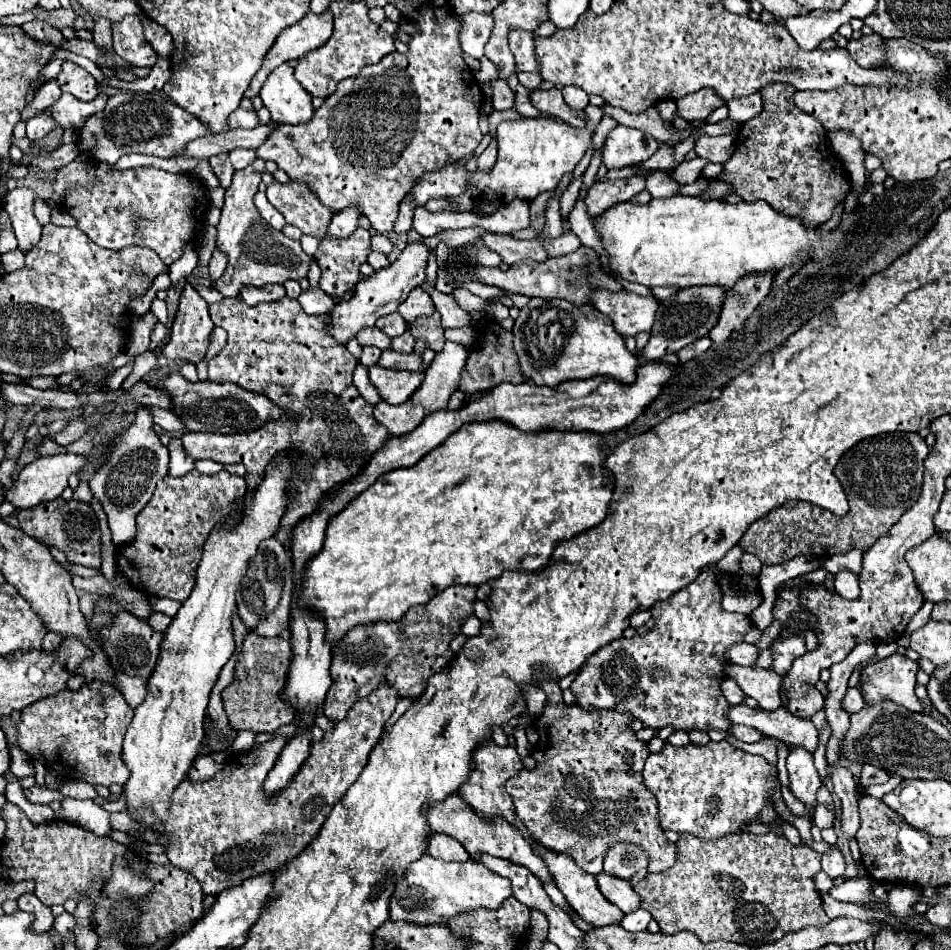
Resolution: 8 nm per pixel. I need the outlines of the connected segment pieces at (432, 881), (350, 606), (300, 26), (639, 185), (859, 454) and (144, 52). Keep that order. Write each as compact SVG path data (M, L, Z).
M424 854L422 858L418 858L416 862L412 862L408 866L408 870L404 872L404 878L396 882L396 890L390 898L390 920L406 920L406 922L414 922L414 924L444 924L448 918L468 912L468 910L476 910L476 908L496 908L500 906L508 896L512 896L512 888L510 882L498 874L492 874L488 868L480 866L474 860L468 862L442 862L438 858L432 858L430 854Z
M492 420L492 422L468 422L450 438L446 438L444 444L440 444L436 450L426 454L416 466L412 468L398 468L384 476L380 476L372 488L368 488L362 496L352 500L340 514L332 518L332 522L326 528L324 548L320 554L316 554L308 562L308 570L302 578L302 594L300 594L300 608L310 608L312 612L318 612L324 616L328 632L326 638L330 642L336 642L340 636L346 634L346 630L354 628L356 624L370 624L376 620L400 620L408 608L416 604L426 604L434 594L442 592L444 588L452 584L474 584L480 586L492 578L500 578L506 570L522 570L522 572L536 572L544 566L548 566L552 558L552 550L558 542L570 540L572 536L600 524L608 514L608 504L612 498L612 474L608 474L606 466L606 452L602 450L602 436L594 432L576 432L576 430L544 430L534 434L524 434L522 430L516 430L514 426L508 426L508 422Z
M326 10L322 14L308 12L296 26L290 26L288 30L284 30L284 34L280 34L280 38L276 38L276 46L272 46L270 54L264 58L264 66L252 78L248 90L244 92L244 97L258 96L268 74L274 68L278 68L280 64L302 58L304 54L324 46L332 34L332 28L334 28L334 16L332 16L332 12Z
M632 176L626 180L606 180L606 182L594 182L586 196L586 208L588 214L602 214L602 210L608 210L616 202L626 202L638 192L644 190L644 176Z
M894 432L866 438L852 446L834 468L834 476L848 496L848 514L834 516L830 510L816 504L786 502L784 506L772 510L766 518L756 520L740 538L738 546L744 552L754 554L762 564L782 564L802 554L830 558L832 554L846 554L854 548L866 552L906 510L916 504L922 492L924 460L928 452L930 450L924 438L914 432Z
M124 16L120 22L112 24L114 52L132 66L154 66L156 52L144 36L144 26L140 16Z

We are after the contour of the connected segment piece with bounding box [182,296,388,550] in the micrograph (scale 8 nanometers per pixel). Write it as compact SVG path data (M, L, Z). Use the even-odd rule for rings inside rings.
M224 298L218 304L210 306L210 318L214 326L220 326L228 332L228 342L226 346L208 362L208 380L212 382L232 382L242 386L244 390L264 394L270 398L276 406L288 408L292 412L298 412L298 420L290 418L280 418L274 424L262 426L256 432L246 432L246 434L234 434L234 436L218 436L218 434L194 434L188 432L182 436L186 452L194 458L210 458L220 464L238 464L242 462L246 466L246 484L248 490L254 490L262 478L266 466L280 454L282 450L288 450L294 446L300 456L294 462L294 500L288 504L288 512L282 518L282 528L278 530L276 538L284 542L286 550L290 546L290 536L292 528L296 522L302 518L310 516L316 512L320 498L324 498L326 492L330 492L334 486L340 486L348 480L352 480L360 470L370 462L372 454L386 442L388 432L384 426L380 426L372 418L374 406L370 406L364 398L360 398L356 386L352 384L352 372L356 368L356 358L346 350L346 346L340 346L332 336L328 336L328 314L322 316L308 316L298 300L292 298L282 298L270 304L256 304L248 306L246 302L240 302L240 298Z

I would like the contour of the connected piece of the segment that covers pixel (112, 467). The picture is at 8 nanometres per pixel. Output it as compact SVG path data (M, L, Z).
M146 406L136 410L136 422L114 438L106 464L92 476L90 490L108 516L112 544L116 548L130 544L136 536L136 516L150 502L156 482L168 474L168 448L162 446L152 430L152 414Z

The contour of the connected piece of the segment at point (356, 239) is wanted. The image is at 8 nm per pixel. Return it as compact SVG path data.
M358 228L356 234L352 234L352 238L346 238L346 240L340 240L340 242L324 238L320 242L320 248L318 248L316 256L314 256L314 260L322 268L322 276L320 276L320 282L318 282L320 290L326 292L332 298L342 298L342 300L352 298L354 286L356 286L356 282L360 278L360 266L366 262L370 252L372 252L370 232L364 230L364 228Z

